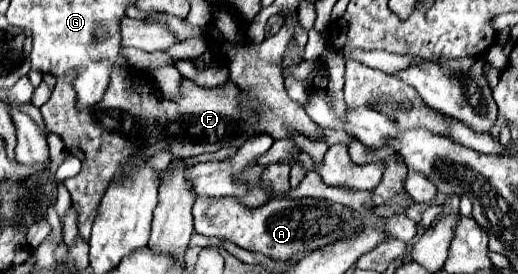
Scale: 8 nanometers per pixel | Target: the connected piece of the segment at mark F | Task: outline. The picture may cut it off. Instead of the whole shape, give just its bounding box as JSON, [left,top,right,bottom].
[41,67,255,239]

